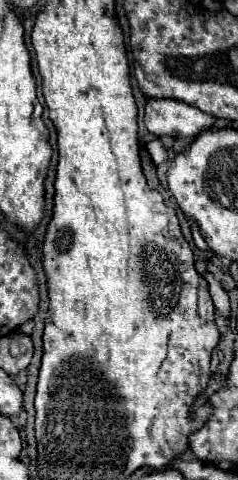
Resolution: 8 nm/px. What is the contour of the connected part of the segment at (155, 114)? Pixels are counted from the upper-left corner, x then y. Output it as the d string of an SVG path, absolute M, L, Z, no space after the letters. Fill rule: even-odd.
M147 99L145 101L145 127L155 135L189 137L197 135L201 129L211 127L213 115L207 115L187 103L173 99Z

